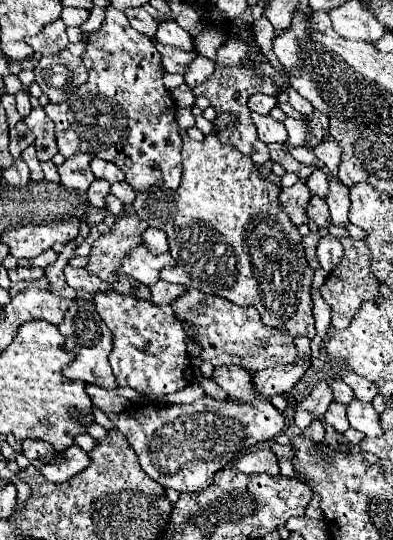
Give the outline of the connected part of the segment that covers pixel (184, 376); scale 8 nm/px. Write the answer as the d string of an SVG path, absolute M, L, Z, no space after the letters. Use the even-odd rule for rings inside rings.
M114 291L94 293L96 311L114 335L114 349L110 353L110 367L118 385L132 387L148 397L174 393L194 381L186 353L186 333L180 317L170 305L154 305L150 301L132 299Z

